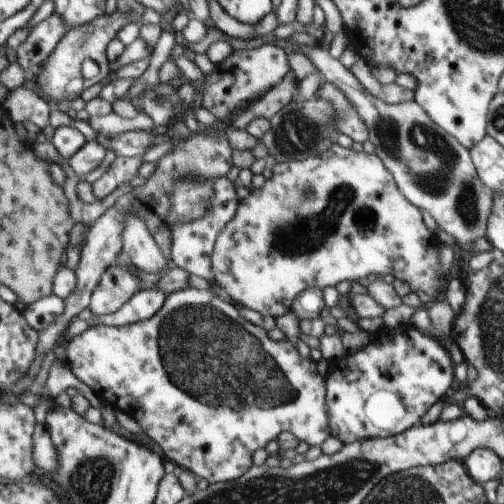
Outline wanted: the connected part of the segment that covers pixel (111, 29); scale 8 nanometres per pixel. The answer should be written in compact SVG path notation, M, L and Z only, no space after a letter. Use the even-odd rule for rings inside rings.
M117 9L113 14L104 14L90 24L72 28L66 38L60 42L56 52L50 56L50 60L45 62L44 70L36 79L36 83L50 100L64 102L64 100L80 98L86 90L90 90L92 86L96 86L98 82L102 82L112 74L108 58L109 46L118 38L118 32L131 23L130 16Z

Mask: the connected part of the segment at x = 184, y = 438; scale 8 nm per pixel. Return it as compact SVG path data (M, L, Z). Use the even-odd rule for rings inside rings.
M185 288L175 293L170 293L166 306L147 321L118 327L114 325L94 325L82 334L72 338L68 347L68 363L80 380L84 380L94 392L112 406L115 410L131 415L152 439L166 451L166 456L184 469L190 469L200 478L206 478L210 483L237 481L248 474L254 466L254 454L266 448L270 442L279 440L283 432L292 432L300 440L311 446L322 446L333 435L333 419L330 418L328 403L329 386L327 377L316 370L316 361L308 360L300 354L300 350L288 338L281 342L274 342L268 330L250 322L242 310L234 303L228 302L220 295L198 288Z

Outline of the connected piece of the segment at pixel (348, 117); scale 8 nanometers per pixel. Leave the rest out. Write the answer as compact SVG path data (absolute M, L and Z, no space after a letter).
M323 79L317 92L320 99L326 98L334 104L338 116L336 116L336 127L339 132L350 136L356 142L365 142L369 139L368 128L358 116L358 108L352 104L352 100L332 82Z

